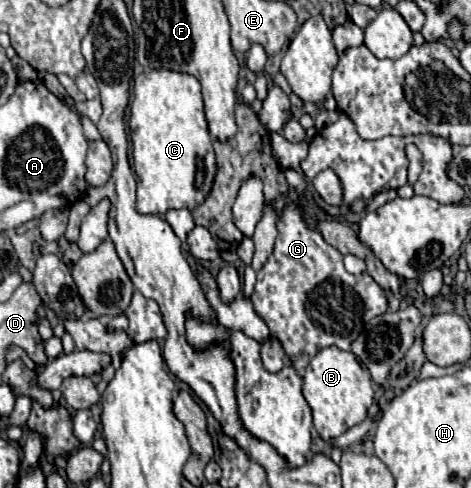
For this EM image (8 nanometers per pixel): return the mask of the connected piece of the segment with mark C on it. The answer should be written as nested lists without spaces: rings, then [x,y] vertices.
[[[157,68],[137,74],[129,130],[139,212],[163,216],[171,208],[193,210],[205,200],[215,178],[215,152],[203,112],[201,84],[195,76]]]

